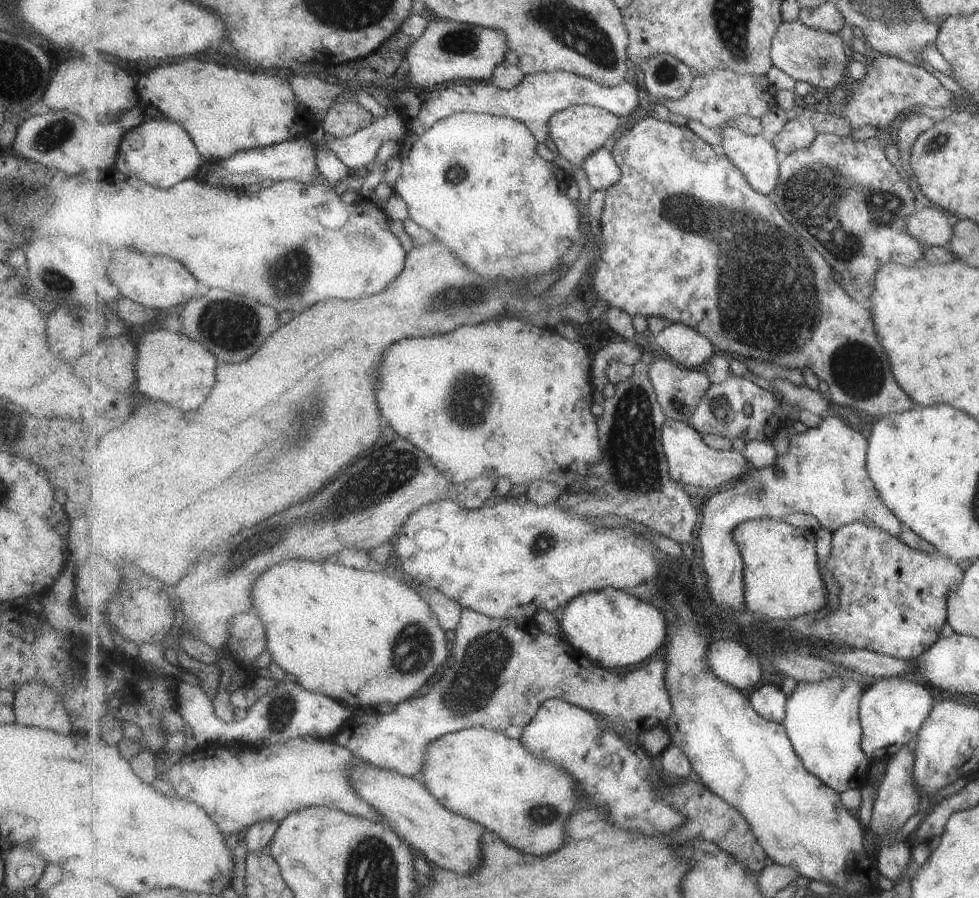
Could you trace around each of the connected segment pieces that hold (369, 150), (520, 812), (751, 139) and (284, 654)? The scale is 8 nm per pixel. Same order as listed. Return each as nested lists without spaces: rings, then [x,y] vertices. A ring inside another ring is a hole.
[[[391,110],[389,116],[362,131],[343,138],[326,137],[325,142],[353,173],[361,166],[370,167],[378,158],[383,143],[388,140],[401,142],[408,134],[403,117],[397,110]]]
[[[485,728],[478,729],[463,729],[449,735],[442,736],[441,739],[435,739],[429,746],[429,751],[426,752],[426,767],[422,768],[418,779],[426,786],[426,789],[451,812],[457,813],[461,816],[467,817],[481,826],[485,827],[487,831],[498,834],[507,844],[511,844],[513,848],[519,848],[519,852],[527,852],[527,854],[545,854],[545,852],[557,852],[561,848],[561,844],[566,842],[566,824],[569,818],[574,814],[575,810],[580,810],[584,807],[587,801],[583,796],[587,796],[582,792],[581,785],[578,781],[561,766],[556,765],[554,761],[539,760],[535,758],[531,752],[525,750],[523,743],[518,740],[513,740],[504,733],[495,732],[494,730],[485,730]]]
[[[737,127],[721,131],[719,150],[741,170],[757,192],[770,195],[777,187],[781,174],[781,152],[763,135],[748,135]]]
[[[333,558],[325,562],[290,560],[265,571],[253,585],[252,597],[269,634],[267,649],[272,662],[296,676],[297,682],[307,690],[335,696],[352,708],[368,709],[373,706],[369,704],[373,700],[375,708],[394,707],[415,697],[419,688],[423,684],[427,686],[431,676],[435,676],[439,666],[446,668],[451,656],[452,645],[447,642],[445,629],[439,624],[430,604],[417,591],[411,592],[409,586],[387,572],[351,570],[335,564]],[[411,628],[415,628],[415,636],[411,636],[411,642],[407,642],[407,632],[411,632]],[[343,686],[353,698],[343,698]]]

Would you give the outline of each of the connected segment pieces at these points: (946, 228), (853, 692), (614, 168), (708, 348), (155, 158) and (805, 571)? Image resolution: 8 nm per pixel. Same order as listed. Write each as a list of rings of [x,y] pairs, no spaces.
[[[924,207],[911,216],[906,232],[926,247],[945,247],[952,235],[953,219],[935,207]]]
[[[849,674],[847,678],[847,680],[841,680],[836,676],[815,683],[803,681],[797,683],[795,691],[788,698],[787,716],[784,723],[796,752],[808,770],[838,793],[851,790],[851,788],[860,789],[867,785],[869,768],[873,764],[862,747],[865,736],[860,720],[859,703],[866,689],[863,689],[863,686],[855,680],[855,675]]]
[[[601,149],[587,159],[582,168],[587,176],[592,192],[605,191],[615,186],[622,177],[622,168],[612,152]]]
[[[673,323],[648,340],[652,349],[682,367],[701,369],[716,353],[708,337],[685,323]]]
[[[147,120],[139,128],[135,128],[135,134],[133,134],[133,130],[129,130],[127,134],[129,136],[125,138],[125,142],[122,141],[116,160],[116,167],[123,174],[138,177],[160,189],[170,189],[176,184],[195,178],[201,174],[204,161],[198,151],[198,146],[194,143],[191,135],[185,132],[185,128],[179,126],[177,122],[171,122],[171,120]]]
[[[753,519],[734,530],[744,560],[746,608],[771,620],[791,621],[813,616],[827,609],[827,589],[821,580],[815,544],[805,538],[805,530],[783,519]]]

